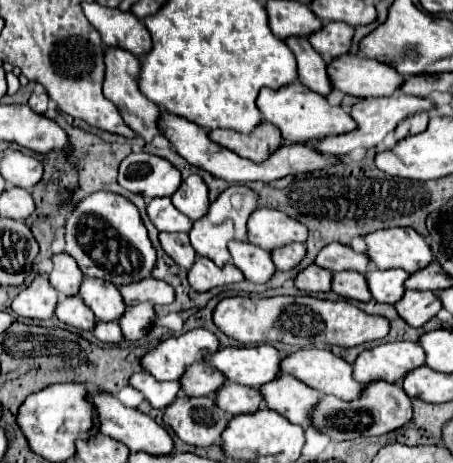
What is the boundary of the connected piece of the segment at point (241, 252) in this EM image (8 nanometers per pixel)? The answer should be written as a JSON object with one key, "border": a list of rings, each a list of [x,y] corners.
{"border":[[[230,241],[228,243],[232,263],[244,273],[248,281],[254,283],[266,283],[272,273],[276,271],[270,253],[262,251],[260,247],[248,243],[248,241]]]}

